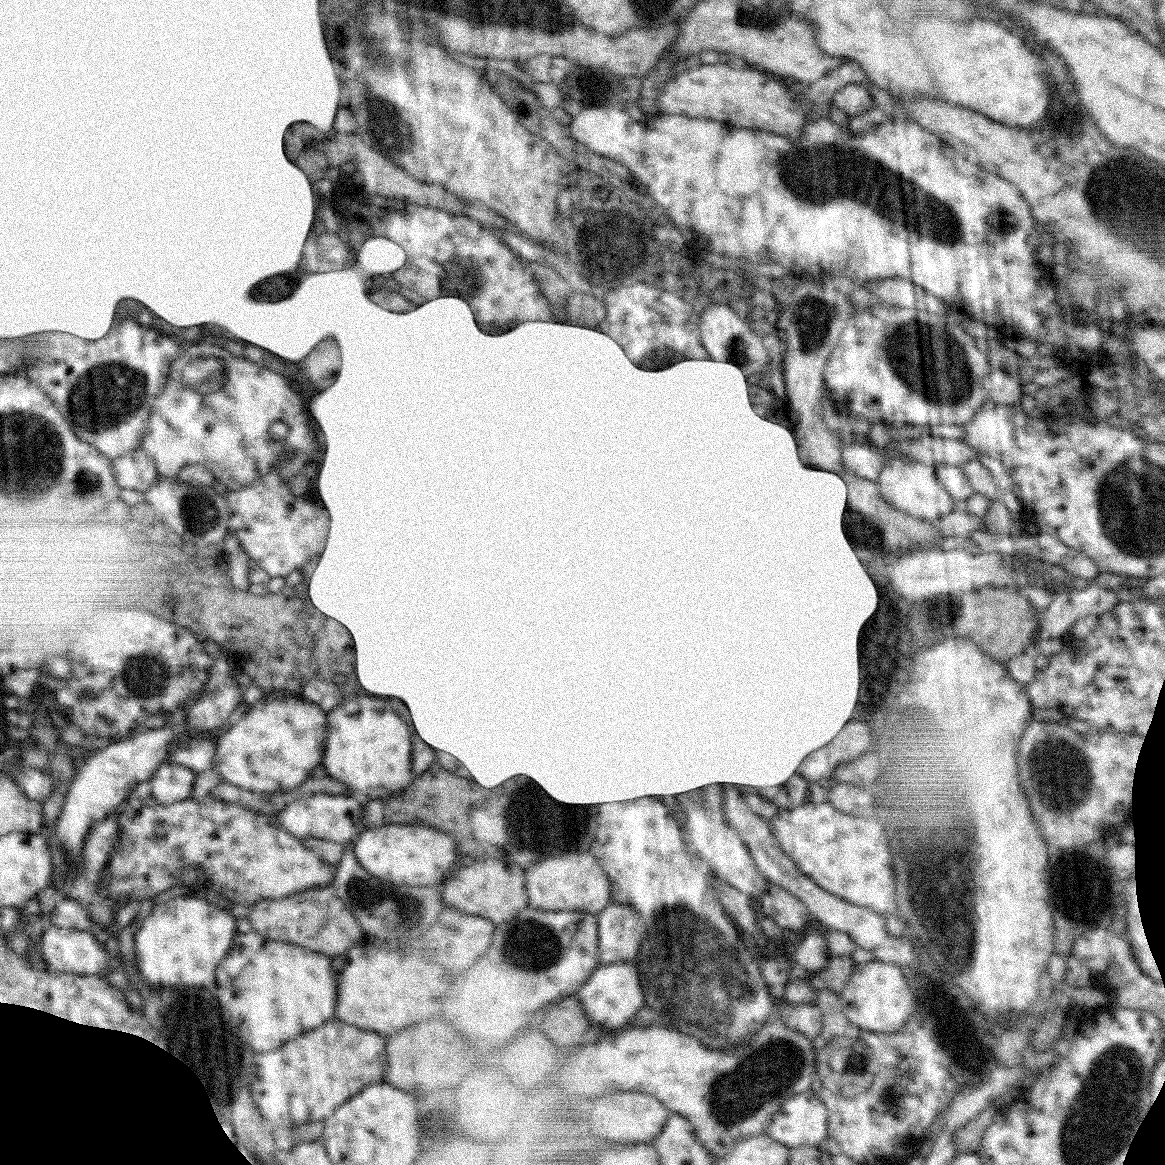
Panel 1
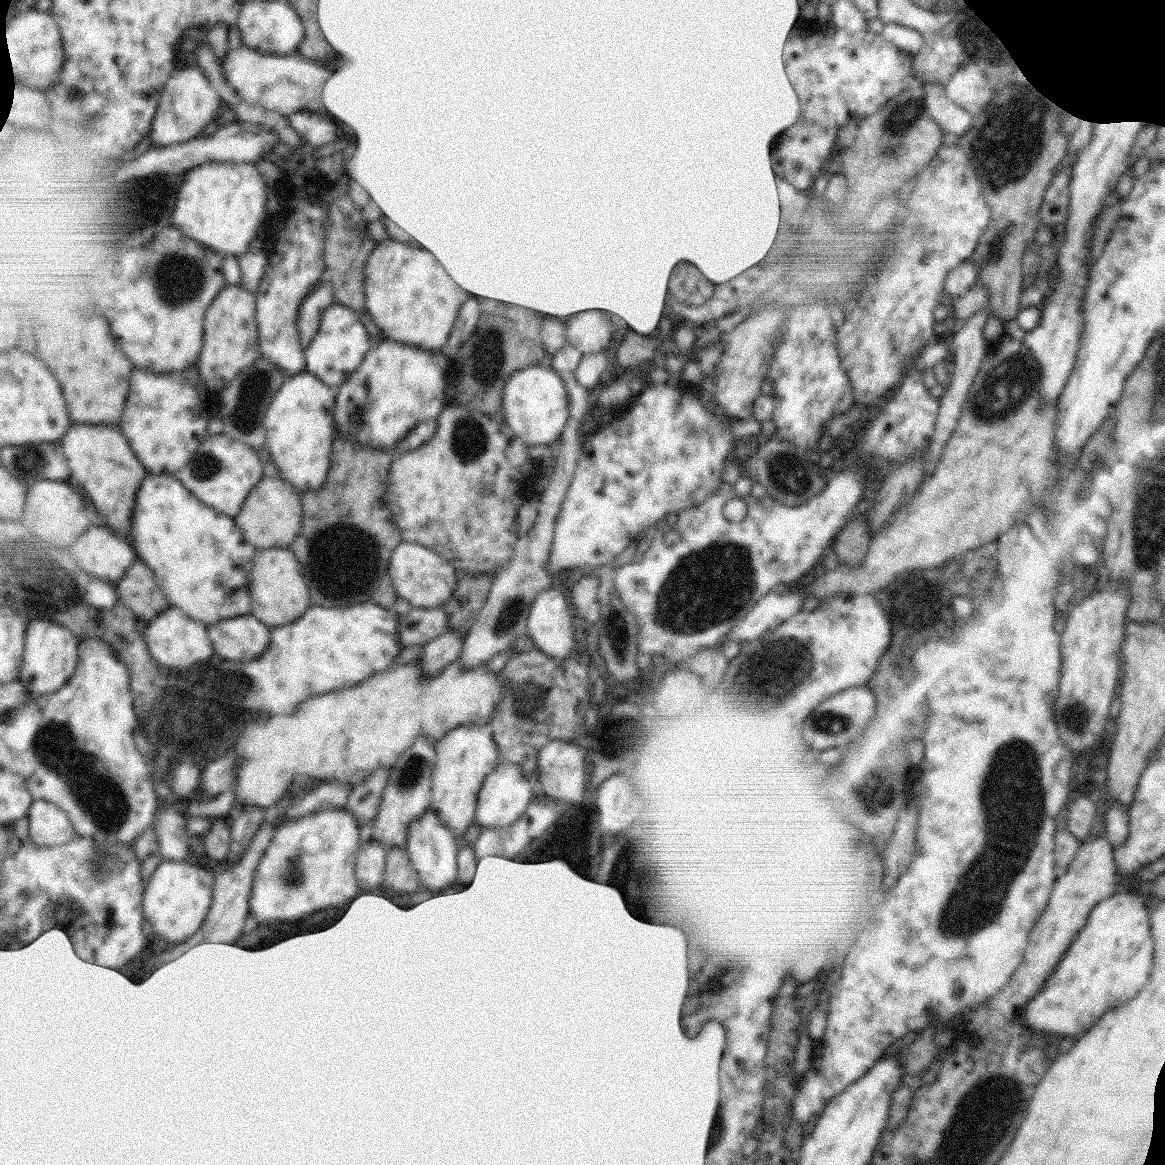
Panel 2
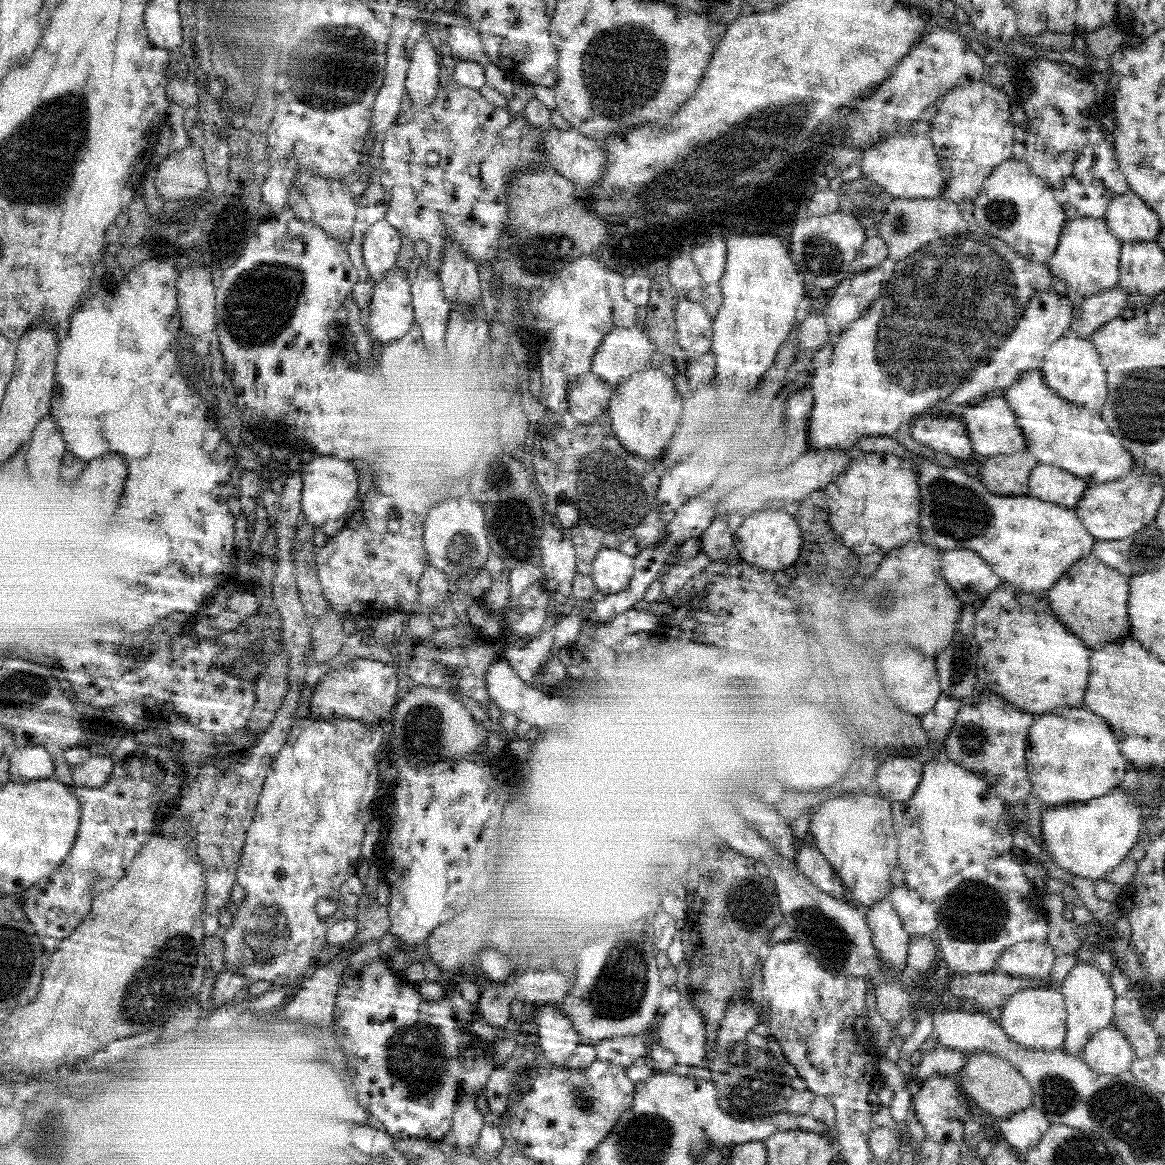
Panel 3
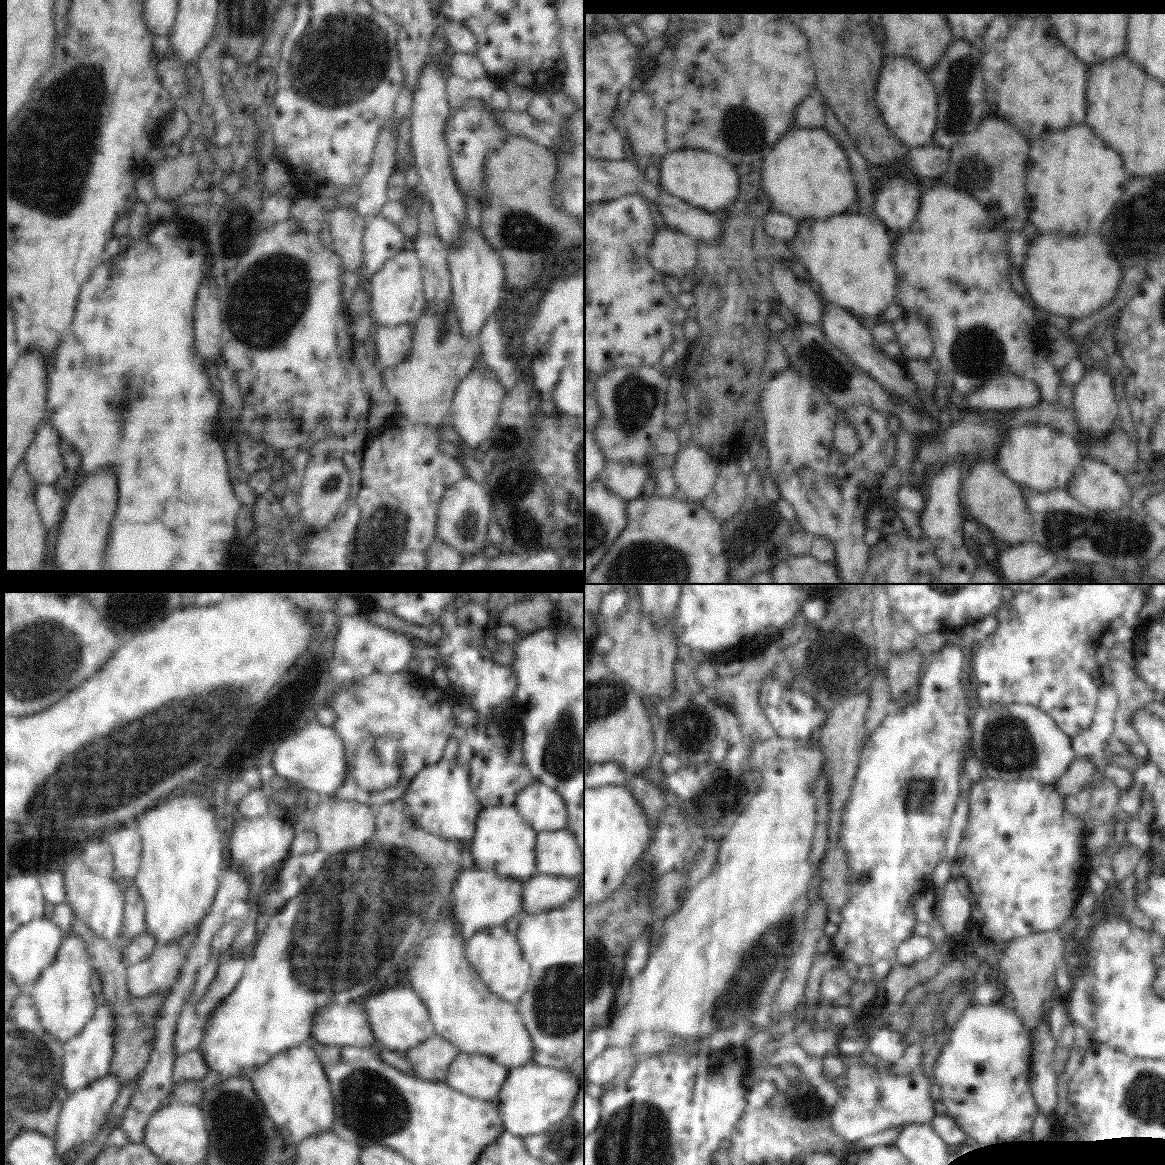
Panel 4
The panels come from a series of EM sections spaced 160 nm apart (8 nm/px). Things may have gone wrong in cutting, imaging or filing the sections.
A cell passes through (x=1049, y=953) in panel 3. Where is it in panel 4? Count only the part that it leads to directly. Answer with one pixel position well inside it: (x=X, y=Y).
(x=1010, y=393)

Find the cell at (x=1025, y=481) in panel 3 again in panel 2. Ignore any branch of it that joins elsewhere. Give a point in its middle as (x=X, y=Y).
(x=138, y=590)

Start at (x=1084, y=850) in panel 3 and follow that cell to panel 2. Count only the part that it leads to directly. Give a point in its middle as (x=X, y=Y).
(x=222, y=205)

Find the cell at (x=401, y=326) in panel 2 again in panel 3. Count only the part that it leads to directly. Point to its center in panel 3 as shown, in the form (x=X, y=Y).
(x=855, y=833)

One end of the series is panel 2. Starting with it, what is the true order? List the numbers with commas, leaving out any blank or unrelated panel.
2, 1, 4, 3

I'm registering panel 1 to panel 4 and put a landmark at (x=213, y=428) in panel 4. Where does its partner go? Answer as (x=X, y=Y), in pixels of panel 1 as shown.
(x=837, y=272)

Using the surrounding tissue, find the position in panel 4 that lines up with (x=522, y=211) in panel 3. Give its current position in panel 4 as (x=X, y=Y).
(x=528, y=198)

